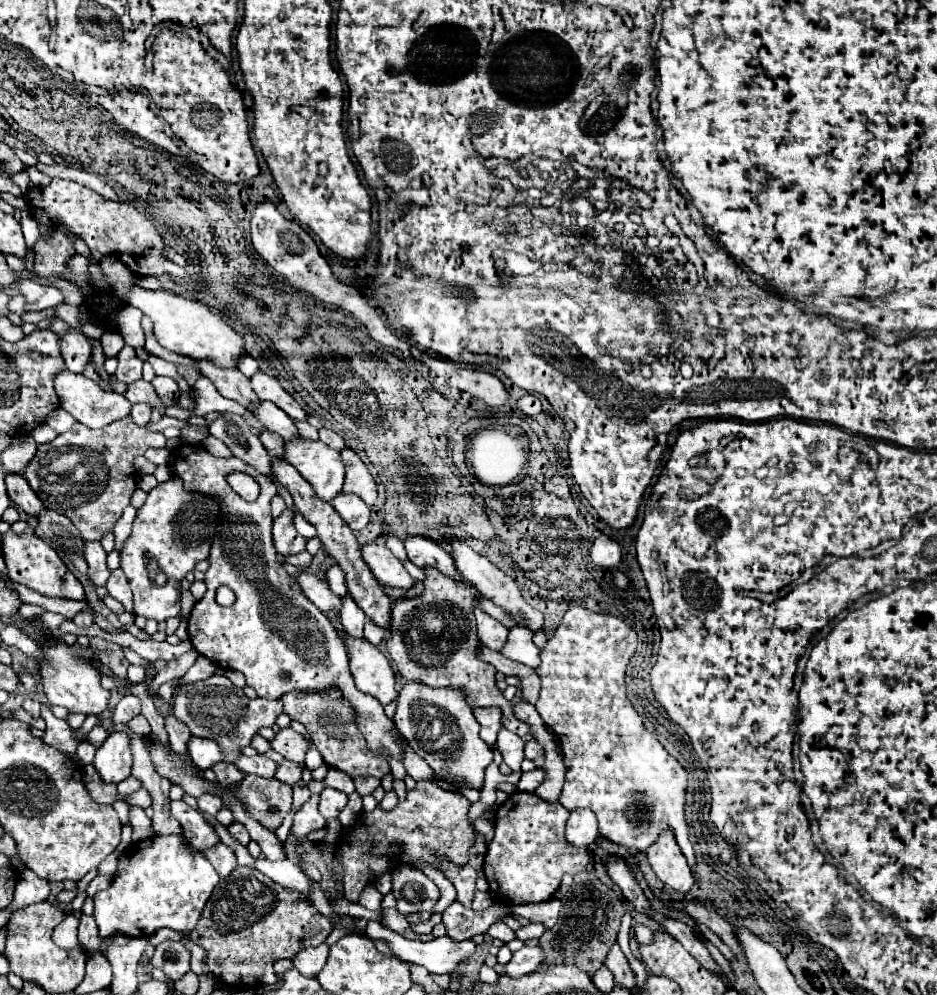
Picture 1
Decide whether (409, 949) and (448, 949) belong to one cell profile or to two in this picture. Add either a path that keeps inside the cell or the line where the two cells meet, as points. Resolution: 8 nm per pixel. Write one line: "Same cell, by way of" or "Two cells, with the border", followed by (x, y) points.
Same cell, by way of (428, 957)

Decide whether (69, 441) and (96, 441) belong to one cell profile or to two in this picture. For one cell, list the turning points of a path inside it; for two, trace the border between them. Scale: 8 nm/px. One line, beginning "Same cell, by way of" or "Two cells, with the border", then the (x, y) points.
Same cell, by way of (83, 440)

